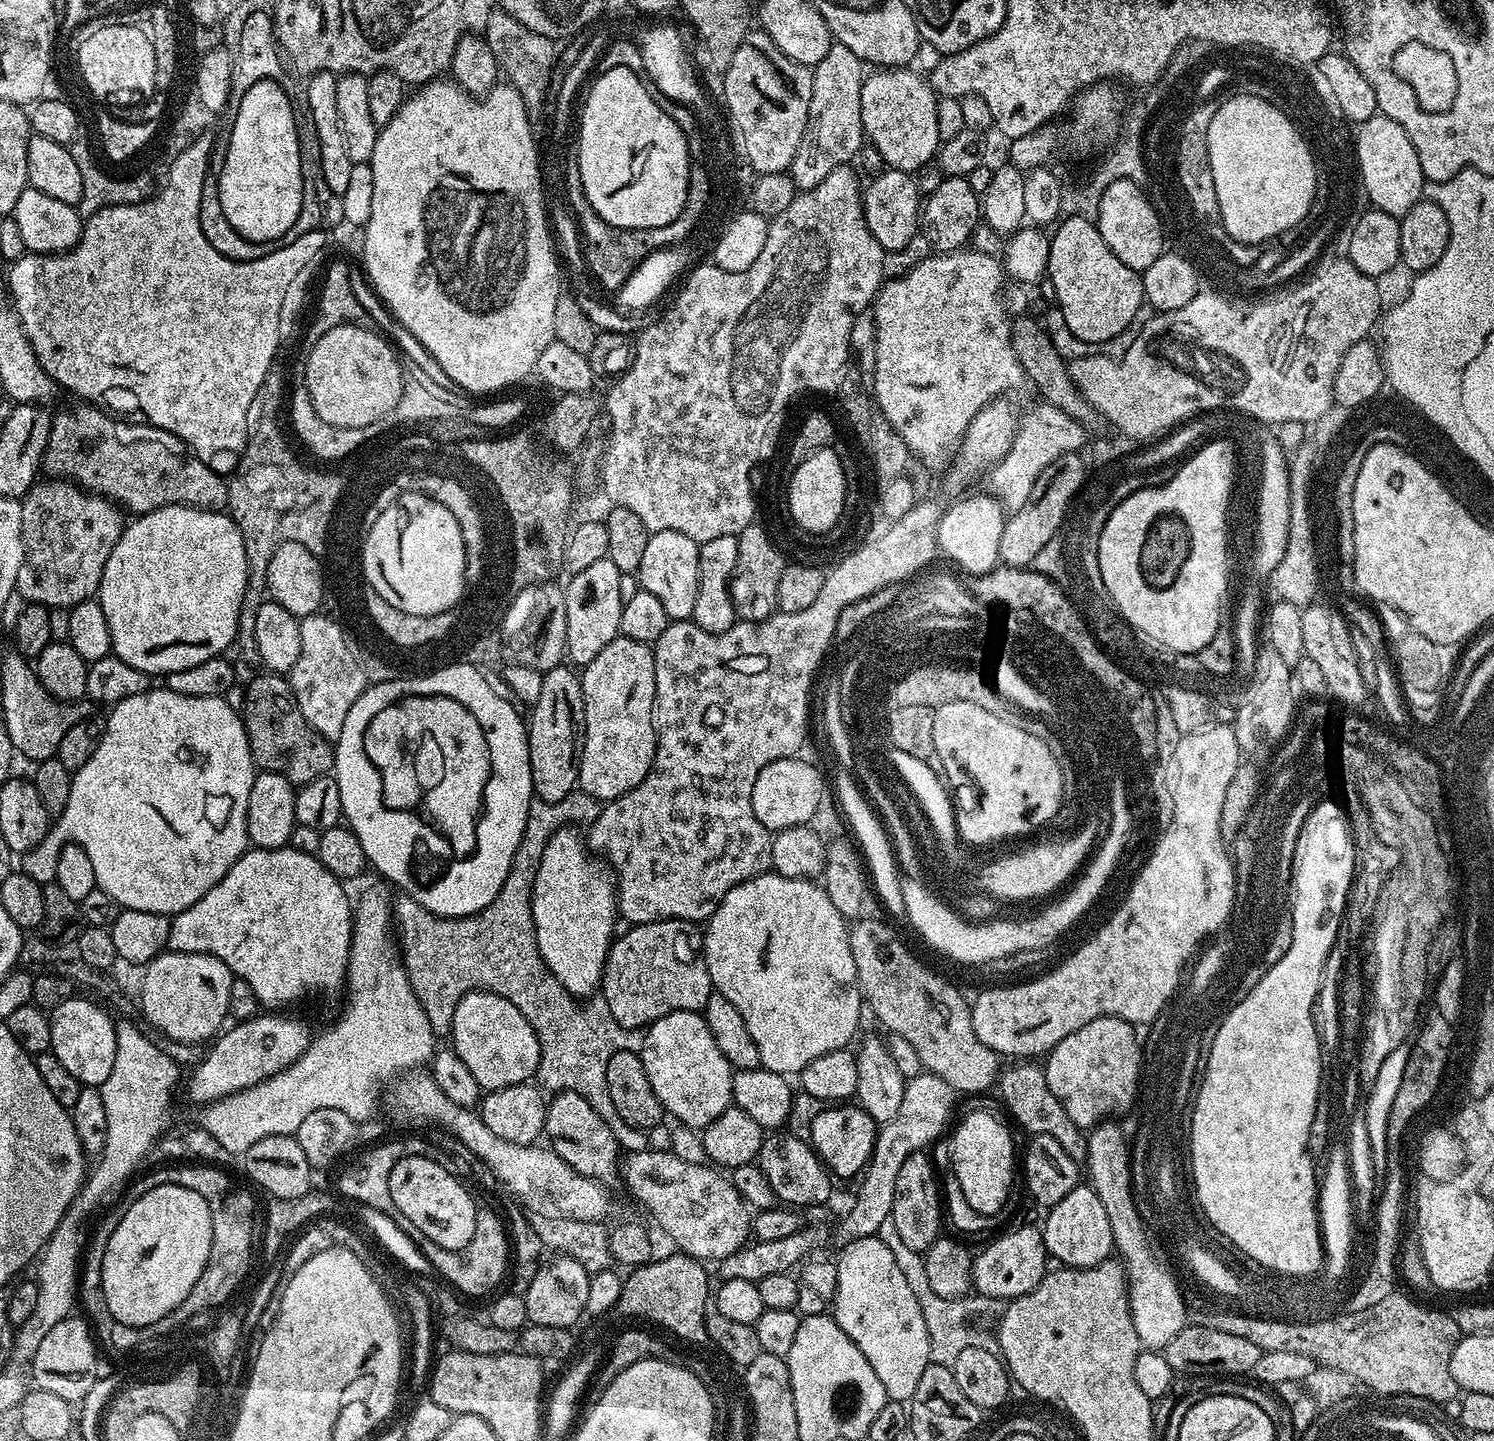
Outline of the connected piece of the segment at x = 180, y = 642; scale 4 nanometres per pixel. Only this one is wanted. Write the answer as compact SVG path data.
M177 504L156 508L133 520L106 558L98 593L102 614L110 622L114 655L149 674L186 670L206 662L206 658L225 655L237 639L240 607L248 589L246 546L235 520L224 512L203 512Z

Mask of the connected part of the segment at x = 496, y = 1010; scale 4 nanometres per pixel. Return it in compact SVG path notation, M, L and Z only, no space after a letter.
M477 990L468 992L458 1002L452 1019L452 1030L450 1033L451 1047L466 1062L470 1074L478 1078L481 1089L488 1092L496 1092L499 1088L510 1088L515 1084L523 1084L531 1081L537 1075L540 1066L540 1043L526 1018L522 1018L522 1010L514 1006L514 1002L508 1002L494 992Z

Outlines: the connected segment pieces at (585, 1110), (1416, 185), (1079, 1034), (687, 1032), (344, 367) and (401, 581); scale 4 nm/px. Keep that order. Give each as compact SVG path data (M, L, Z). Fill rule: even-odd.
M573 1092L557 1093L549 1101L547 1109L545 1135L553 1139L550 1141L553 1151L556 1151L575 1172L605 1186L612 1185L620 1174L618 1158L622 1156L622 1149L609 1124L581 1095Z
M1382 115L1372 119L1372 123L1368 122L1359 142L1364 164L1361 178L1371 200L1371 207L1397 218L1404 216L1426 192L1426 181L1418 162L1418 154L1414 150L1414 142L1410 142L1406 130L1402 130L1398 122Z
M1099 1016L1086 1026L1074 1030L1047 1053L1042 1064L1044 1084L1081 1130L1091 1129L1105 1119L1100 1112L1100 1048L1130 1048L1130 1034L1138 1034L1133 1025L1113 1016Z
M671 1012L658 1018L644 1032L644 1048L638 1055L646 1066L646 1078L650 1078L650 1086L654 1086L654 1094L658 1094L665 1113L669 1117L677 1116L681 1125L703 1130L733 1103L732 1063L718 1048L718 1042L714 1040L714 1034L708 1029L708 1023L700 1012Z
M358 324L334 326L315 337L316 345L303 361L308 368L303 383L316 410L330 424L370 426L376 416L387 414L388 408L396 405L396 396L400 396L400 368L392 360L396 348L379 331L370 329Z
M404 492L374 522L370 538L365 542L364 571L374 590L382 594L390 606L414 615L435 615L436 608L445 608L446 602L452 605L455 595L460 597L460 567L466 572L470 568L467 551L464 531L451 510L431 496Z

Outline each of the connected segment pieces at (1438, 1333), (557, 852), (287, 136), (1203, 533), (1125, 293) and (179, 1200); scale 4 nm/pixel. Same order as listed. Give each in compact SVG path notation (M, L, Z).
M1398 1290L1392 1300L1384 1300L1384 1320L1340 1320L1340 1324L1324 1324L1324 1328L1300 1328L1300 1336L1292 1336L1292 1344L1288 1344L1288 1348L1296 1348L1294 1354L1306 1354L1318 1365L1329 1363L1354 1372L1357 1378L1365 1380L1372 1394L1381 1398L1413 1395L1414 1398L1426 1398L1434 1404L1447 1406L1462 1392L1454 1382L1454 1374L1450 1374L1450 1358L1461 1335L1454 1318L1447 1311L1427 1308Z
M565 826L548 840L532 891L532 917L536 926L536 941L549 970L564 983L564 989L571 996L588 998L595 993L592 992L595 988L597 991L601 987L608 951L612 949L613 939L618 932L618 888L613 877L611 880L604 873L605 865L599 859L596 861L588 857L590 848L585 837L579 836L576 830L575 827Z
M265 79L257 82L256 85L251 86L250 90L246 91L245 97L242 98L241 105L238 106L237 118L231 121L230 134L229 134L229 148L226 150L225 166L220 172L220 196L222 202L222 210L225 211L229 218L229 224L233 227L233 230L239 232L241 235L247 238L255 237L255 232L265 232L265 237L279 238L291 230L294 226L295 220L299 217L299 210L303 202L303 194L305 192L304 187L304 175L300 169L300 143L298 142L298 134L296 133L296 127L294 126L294 114L292 113L292 101L289 93L283 92L279 88L280 85L275 79Z
M1221 438L1209 439L1207 443L1195 450L1197 452L1176 473L1171 473L1164 484L1144 488L1117 505L1102 526L1100 536L1097 537L1094 545L1094 557L1096 556L1096 568L1100 571L1100 580L1104 583L1109 598L1112 599L1113 605L1111 604L1111 607L1118 613L1119 619L1128 628L1129 626L1137 628L1146 639L1153 640L1153 642L1148 642L1167 650L1169 653L1190 653L1202 650L1214 638L1215 632L1222 625L1222 613L1218 610L1218 602L1223 601L1221 592L1223 592L1224 520L1230 515L1228 503L1232 500L1232 475L1238 472L1237 453L1227 439Z
M1070 216L1061 219L1055 225L1056 233L1051 233L1048 246L1047 279L1052 279L1052 288L1056 291L1055 303L1065 316L1066 326L1078 337L1088 343L1102 343L1107 345L1115 336L1126 333L1132 327L1140 305L1145 303L1144 282L1141 273L1135 272L1102 238L1095 223L1086 221L1085 218Z
M163 1184L142 1194L142 1198L132 1200L130 1210L126 1210L122 1222L118 1222L118 1230L110 1234L102 1258L102 1290L113 1321L136 1328L150 1327L163 1316L177 1311L190 1290L194 1290L210 1258L211 1245L210 1206L206 1206L202 1194L186 1190L186 1186Z

